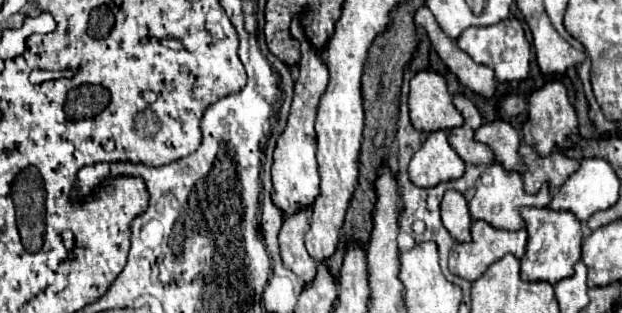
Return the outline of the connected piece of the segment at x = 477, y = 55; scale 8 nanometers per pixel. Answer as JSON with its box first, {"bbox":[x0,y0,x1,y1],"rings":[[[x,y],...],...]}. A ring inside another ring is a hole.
{"bbox":[457,19,531,81],"rings":[[[503,19],[489,27],[469,27],[459,35],[457,45],[463,51],[467,51],[477,63],[491,67],[495,71],[497,81],[513,81],[513,79],[521,81],[529,75],[531,45],[525,37],[525,31],[519,19]]]}

